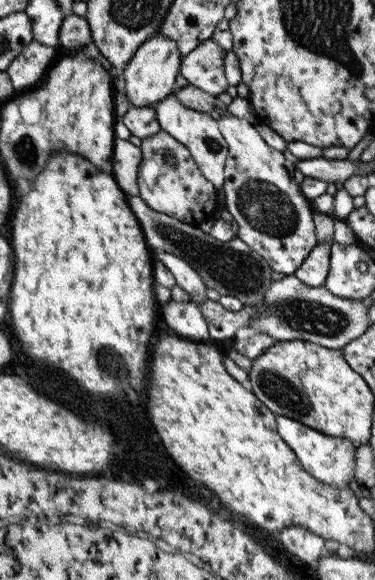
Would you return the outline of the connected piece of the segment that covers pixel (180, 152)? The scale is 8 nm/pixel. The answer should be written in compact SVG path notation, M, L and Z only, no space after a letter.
M161 129L154 135L142 138L140 147L142 161L138 170L138 195L149 208L195 227L201 226L204 220L216 219L221 209L216 188L203 176L184 144Z

